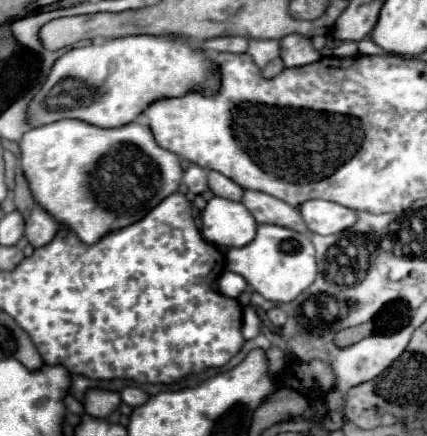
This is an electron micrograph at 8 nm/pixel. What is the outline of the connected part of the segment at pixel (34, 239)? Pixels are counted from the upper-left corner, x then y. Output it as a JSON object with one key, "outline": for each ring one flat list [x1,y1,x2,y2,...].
{"outline":[[35,206,25,224,25,238,29,240,29,244,33,248,47,246,55,238,57,232,59,232,59,224,47,212,43,212,39,206]]}

